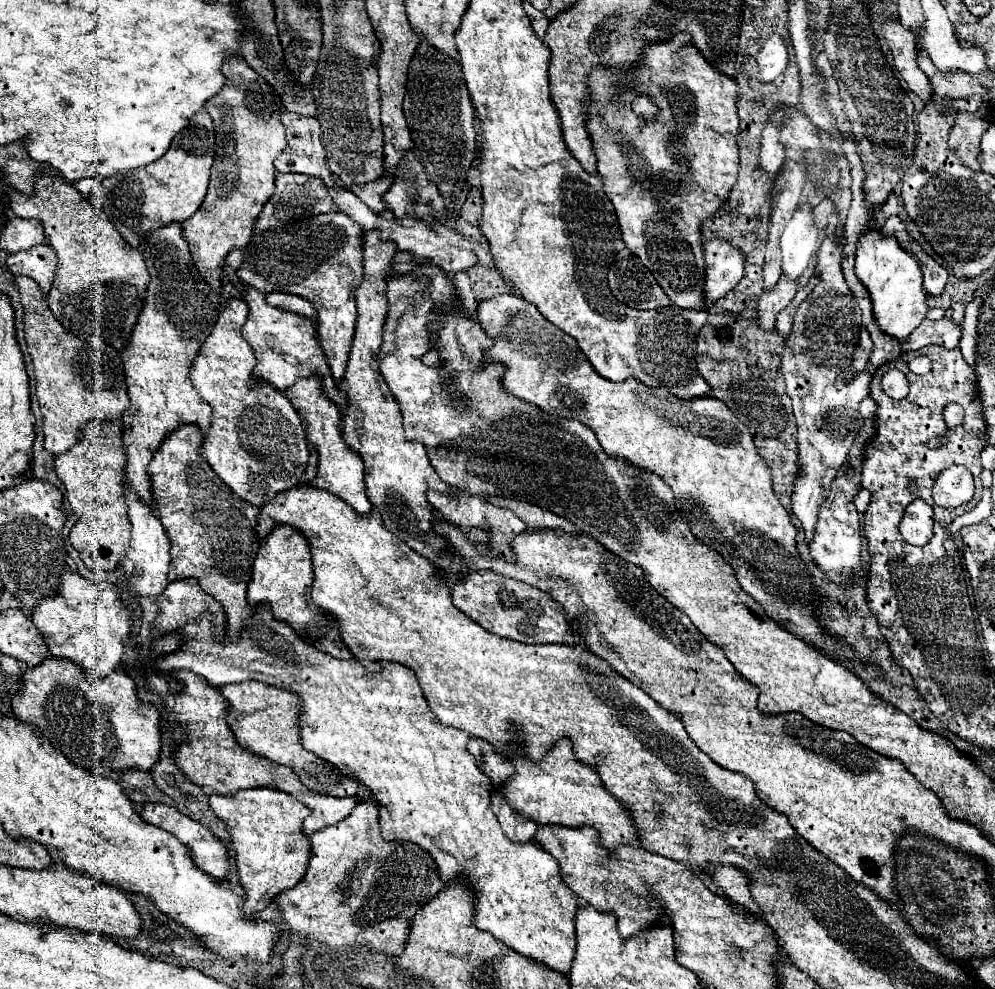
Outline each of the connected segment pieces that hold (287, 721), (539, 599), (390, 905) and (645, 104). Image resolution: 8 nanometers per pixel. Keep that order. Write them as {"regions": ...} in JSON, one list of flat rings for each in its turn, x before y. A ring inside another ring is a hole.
{"regions":[[[254,680,240,682,240,684,224,684,220,692,230,702,228,724,244,748,292,768,310,790,316,790,328,796,356,796,360,786,356,778,342,774,330,762,302,748,300,724,298,724,302,702,296,692,290,692,286,688,274,688,268,684,256,684]],[[476,570,454,582,452,604,470,620,488,632,526,644,576,644,578,636,572,632,564,608,552,600,550,594,490,570]],[[374,796,362,798,346,820,314,832,310,842,312,858,306,876,294,888,276,896,286,922,296,924,292,928,294,936,300,936,300,940,314,938,328,946,366,946,398,956,408,942,414,914,444,888,432,856,412,842,388,842,382,838]],[[636,96,634,102,632,102,632,108,634,108,636,114,640,114,646,120,650,120,652,116,656,116,656,112,658,112,656,104,652,104,652,100,646,98,646,96]]]}

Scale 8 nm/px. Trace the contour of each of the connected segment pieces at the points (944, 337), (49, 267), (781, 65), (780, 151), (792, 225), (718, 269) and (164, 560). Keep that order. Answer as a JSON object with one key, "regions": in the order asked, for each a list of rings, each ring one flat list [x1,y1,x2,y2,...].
{"regions":[[[952,318,942,320,924,320,904,342,902,354,922,348,924,344,938,344,944,348,956,348,962,336,962,328,952,322]],[[38,244,28,250,10,254,6,260,6,266,12,274,30,276,32,280,36,280,36,284,44,294,50,292,54,272,56,272,56,256,52,252,52,246]],[[774,34,770,36,762,50,756,54,756,62,758,62,758,80,760,82,772,82,776,76,780,76,788,64,788,52,786,52,786,46,784,46,784,40]],[[766,124,760,140,760,162,758,168,776,174,784,164,784,148,776,144,776,124]],[[806,204,800,206,800,210,794,212,792,220,788,222,782,238,782,272,790,280,798,280,808,266,810,258,816,254,816,248,820,246,820,232,816,230,812,222,812,210]],[[716,238,704,244,704,300,714,304,742,278,744,256,728,242]],[[124,482,124,496,128,502,128,518,132,524,130,532,130,546,128,552,122,558,122,566,126,570,126,576,130,580,130,592,134,596,150,596,158,598,160,592,164,592,168,584,168,564,170,564,170,538,156,516,156,510,152,510,148,504,140,500,140,496]]]}

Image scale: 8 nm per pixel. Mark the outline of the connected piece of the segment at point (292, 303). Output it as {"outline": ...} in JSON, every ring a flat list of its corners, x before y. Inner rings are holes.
{"outline":[[272,292,266,296,268,304,272,306,278,306,278,308,284,308,284,310,290,310,294,314,304,314,306,318,312,318,316,320,316,310,312,308,312,304,308,304,308,300,300,298,300,296,292,296,292,294,284,294,284,292]]}

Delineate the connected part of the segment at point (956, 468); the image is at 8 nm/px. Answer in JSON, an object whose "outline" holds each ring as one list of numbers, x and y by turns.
{"outline":[[954,465,944,470,932,488,934,502,946,508,956,508,960,504,966,504,969,493,973,493,973,476,962,465]]}

